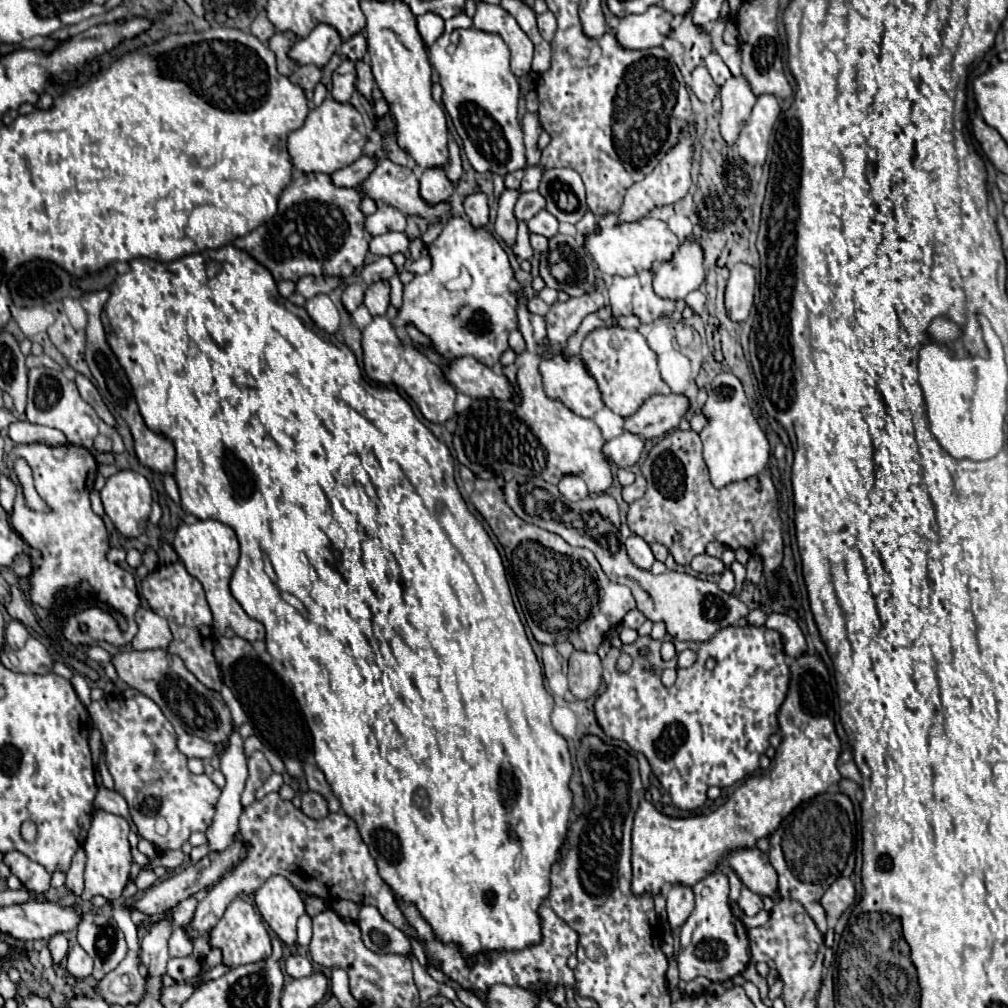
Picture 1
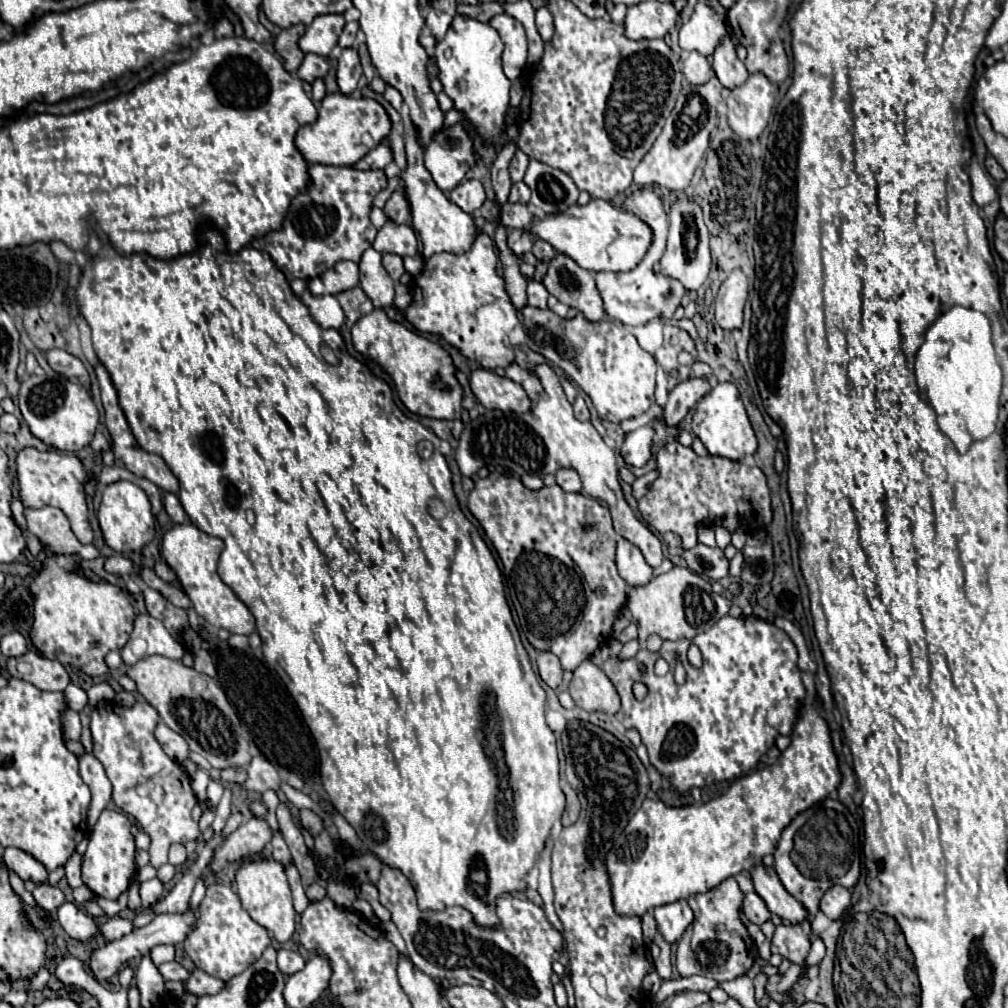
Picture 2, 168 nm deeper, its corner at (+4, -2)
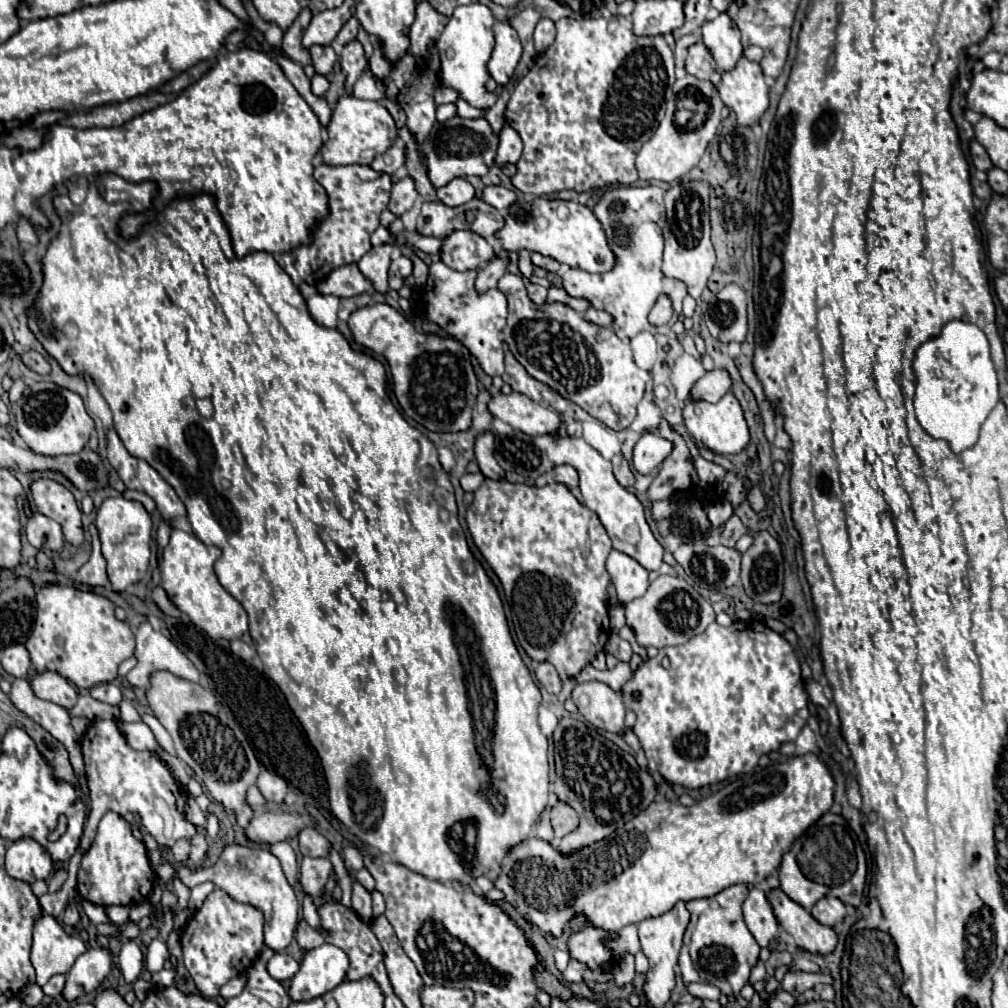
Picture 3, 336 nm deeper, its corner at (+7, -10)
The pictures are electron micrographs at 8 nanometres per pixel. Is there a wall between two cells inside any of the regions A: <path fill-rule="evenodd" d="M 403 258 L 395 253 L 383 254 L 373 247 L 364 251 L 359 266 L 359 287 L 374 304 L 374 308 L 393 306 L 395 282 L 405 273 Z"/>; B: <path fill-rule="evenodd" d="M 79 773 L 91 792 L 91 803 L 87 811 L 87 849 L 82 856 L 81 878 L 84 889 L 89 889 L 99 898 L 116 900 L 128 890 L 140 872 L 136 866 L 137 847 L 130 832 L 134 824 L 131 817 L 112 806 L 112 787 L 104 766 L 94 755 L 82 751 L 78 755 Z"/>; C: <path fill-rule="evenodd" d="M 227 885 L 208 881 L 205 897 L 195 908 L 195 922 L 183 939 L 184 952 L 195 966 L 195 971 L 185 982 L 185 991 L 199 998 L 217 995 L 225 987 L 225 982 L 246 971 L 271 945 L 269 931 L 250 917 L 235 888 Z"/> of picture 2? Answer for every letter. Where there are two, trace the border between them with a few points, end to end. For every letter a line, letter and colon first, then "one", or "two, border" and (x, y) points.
A: two, border (383, 254), (383, 267), (394, 282)
B: two, border (111, 805), (97, 817), (90, 831)
C: two, border (195, 969), (199, 968), (225, 981)

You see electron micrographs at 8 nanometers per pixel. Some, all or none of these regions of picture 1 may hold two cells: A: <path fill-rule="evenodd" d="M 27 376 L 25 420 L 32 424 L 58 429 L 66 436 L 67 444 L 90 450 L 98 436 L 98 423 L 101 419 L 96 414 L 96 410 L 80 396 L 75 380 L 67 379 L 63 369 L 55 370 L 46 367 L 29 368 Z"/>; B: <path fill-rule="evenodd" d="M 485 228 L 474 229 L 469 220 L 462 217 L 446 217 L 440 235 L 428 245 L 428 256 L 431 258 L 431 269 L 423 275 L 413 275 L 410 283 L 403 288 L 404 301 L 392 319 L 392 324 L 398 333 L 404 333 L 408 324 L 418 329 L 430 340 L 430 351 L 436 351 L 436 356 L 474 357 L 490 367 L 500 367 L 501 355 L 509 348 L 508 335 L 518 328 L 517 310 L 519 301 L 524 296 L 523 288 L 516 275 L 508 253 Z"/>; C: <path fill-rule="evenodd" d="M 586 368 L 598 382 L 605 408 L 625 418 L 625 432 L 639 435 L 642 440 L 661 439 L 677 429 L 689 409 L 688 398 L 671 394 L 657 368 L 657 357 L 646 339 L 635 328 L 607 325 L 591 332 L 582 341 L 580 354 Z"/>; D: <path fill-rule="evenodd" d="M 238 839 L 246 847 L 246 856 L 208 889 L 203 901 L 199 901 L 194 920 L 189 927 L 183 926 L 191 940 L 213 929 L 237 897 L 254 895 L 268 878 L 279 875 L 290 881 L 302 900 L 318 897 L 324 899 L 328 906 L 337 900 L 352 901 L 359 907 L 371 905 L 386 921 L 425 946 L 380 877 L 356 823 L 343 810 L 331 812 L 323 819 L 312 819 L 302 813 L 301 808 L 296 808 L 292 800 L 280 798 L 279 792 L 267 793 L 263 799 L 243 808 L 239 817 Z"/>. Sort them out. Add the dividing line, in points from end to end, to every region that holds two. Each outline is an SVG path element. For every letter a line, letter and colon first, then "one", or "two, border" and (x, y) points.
A: one
B: one
C: two, border (670, 394), (656, 393), (651, 395), (625, 418)
D: one

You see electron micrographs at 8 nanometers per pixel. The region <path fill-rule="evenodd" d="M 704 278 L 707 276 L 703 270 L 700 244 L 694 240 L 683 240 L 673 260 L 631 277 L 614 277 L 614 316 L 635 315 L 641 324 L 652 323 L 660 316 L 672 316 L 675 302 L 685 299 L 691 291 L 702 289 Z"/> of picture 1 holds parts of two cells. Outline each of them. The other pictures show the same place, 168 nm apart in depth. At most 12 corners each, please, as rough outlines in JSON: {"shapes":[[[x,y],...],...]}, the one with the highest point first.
{"shapes":[[[683,240],[653,269],[654,294],[680,301],[702,289],[700,244]],[[653,270],[614,277],[614,316],[643,323],[672,316],[675,302],[654,294]]]}

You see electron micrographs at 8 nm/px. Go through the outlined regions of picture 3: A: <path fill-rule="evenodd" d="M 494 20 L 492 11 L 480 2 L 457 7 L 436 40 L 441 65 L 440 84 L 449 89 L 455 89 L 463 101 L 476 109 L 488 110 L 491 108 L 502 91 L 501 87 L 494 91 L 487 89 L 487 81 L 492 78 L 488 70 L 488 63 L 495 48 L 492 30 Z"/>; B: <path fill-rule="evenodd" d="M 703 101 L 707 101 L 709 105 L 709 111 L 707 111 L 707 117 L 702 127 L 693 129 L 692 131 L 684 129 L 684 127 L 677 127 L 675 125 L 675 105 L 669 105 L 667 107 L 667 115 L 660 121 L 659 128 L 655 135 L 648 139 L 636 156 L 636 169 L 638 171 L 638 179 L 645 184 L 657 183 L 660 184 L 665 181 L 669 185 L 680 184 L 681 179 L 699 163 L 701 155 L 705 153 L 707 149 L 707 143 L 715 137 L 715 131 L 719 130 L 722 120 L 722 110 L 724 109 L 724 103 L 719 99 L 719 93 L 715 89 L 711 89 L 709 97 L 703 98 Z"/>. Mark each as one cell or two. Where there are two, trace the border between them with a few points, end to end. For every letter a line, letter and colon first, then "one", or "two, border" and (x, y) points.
A: one
B: one

